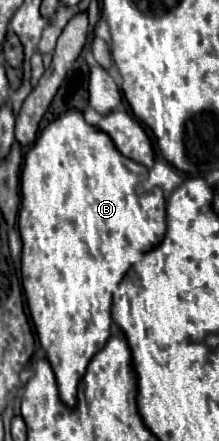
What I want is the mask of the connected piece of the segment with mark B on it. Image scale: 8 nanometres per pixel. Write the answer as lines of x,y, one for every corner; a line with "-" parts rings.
75,109
67,111
65,115
61,115
53,123
49,123
43,129
41,137
35,141
35,145
25,155
25,165
23,165
23,173
21,173
21,195
23,195
23,199
21,199
21,209
19,209
19,233
21,233
21,241
23,241
21,279
23,279
23,289
25,289
25,297
27,297
29,315
33,319
39,343
45,351
45,359
51,363
51,369
55,373
61,401
67,407
77,405
77,385
79,385
81,377
85,375
85,369
87,369
89,361
93,359
93,355
97,351
101,351
111,337
111,297
113,297
113,291
117,289
117,285
121,283
125,273
131,269
133,261
137,261
137,257
141,257
141,253
145,253
145,249
149,249
149,245
157,245
157,241
161,241
161,237
165,237
165,197
163,197
163,191
159,187
153,187
149,193
139,195
137,185
145,177
147,177
147,169
143,165
137,165
137,163
129,161
127,157
123,157
115,149
115,145
111,143
109,135
105,135
103,131
87,125
83,115

